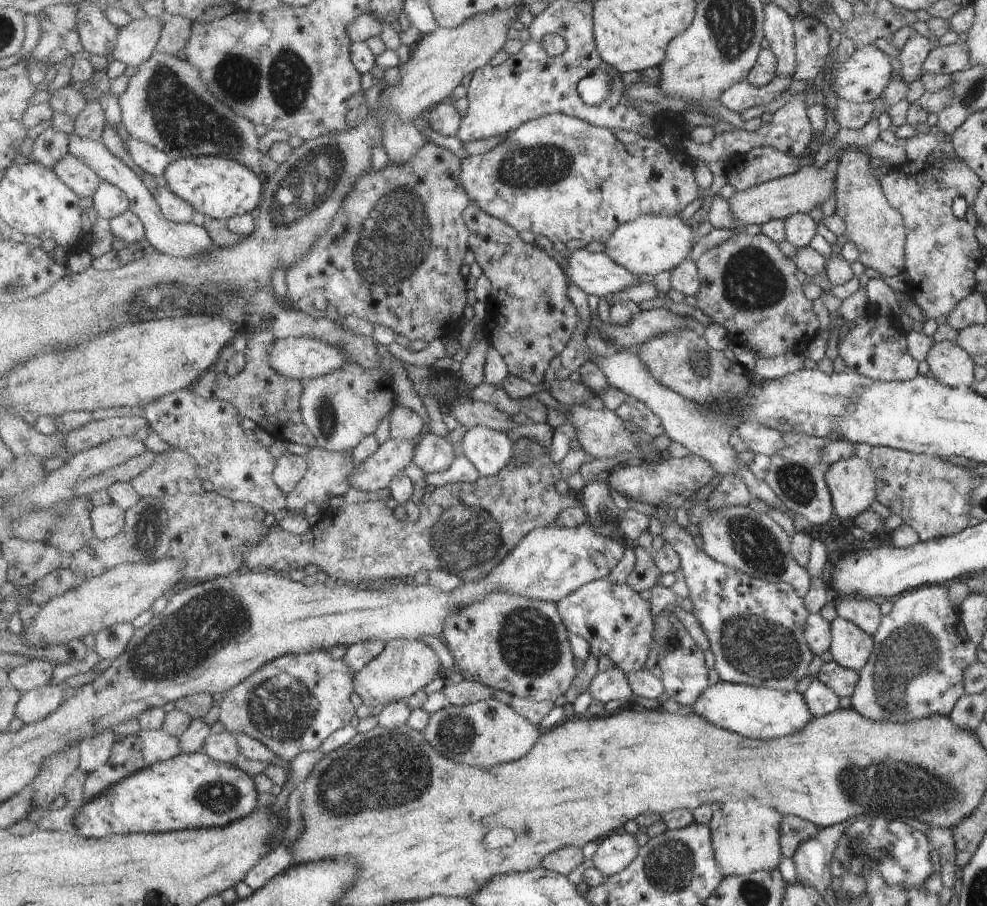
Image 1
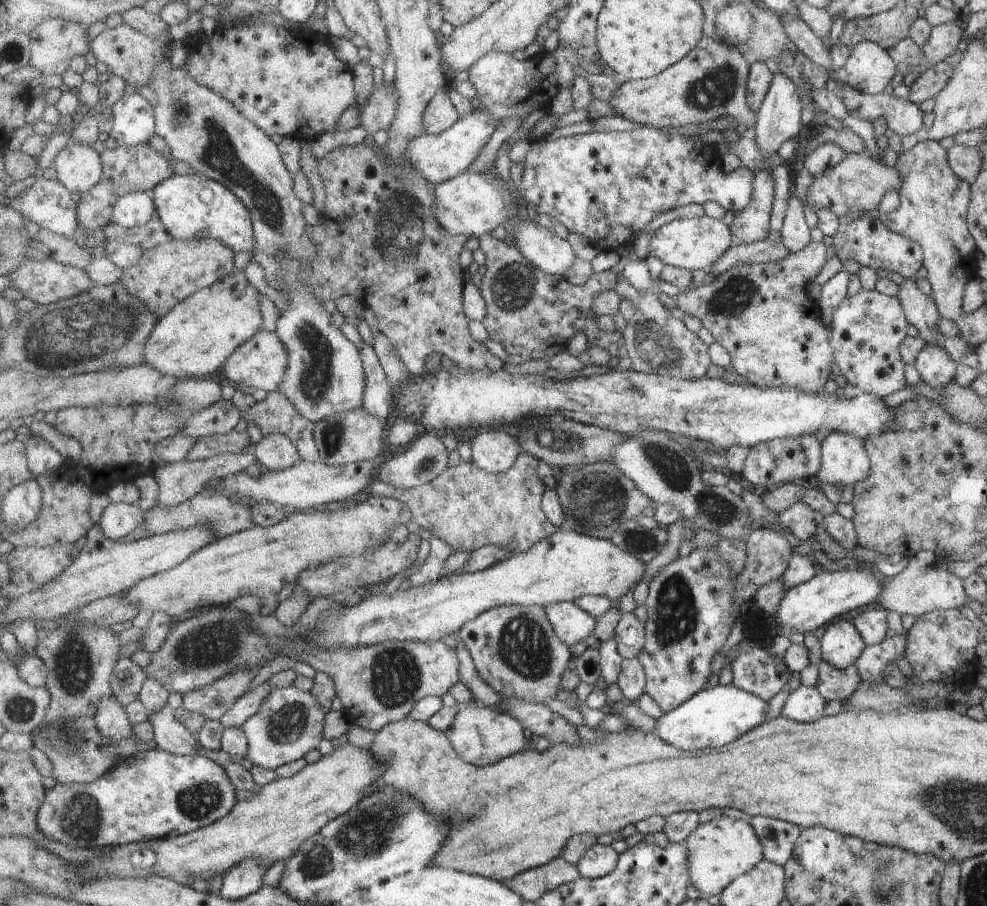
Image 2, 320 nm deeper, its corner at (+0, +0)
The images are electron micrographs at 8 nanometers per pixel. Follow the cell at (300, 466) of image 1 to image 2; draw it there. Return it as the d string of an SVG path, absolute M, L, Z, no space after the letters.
M280 433L265 436L255 445L253 452L260 467L271 472L283 472L297 466L302 460L297 446L285 434Z

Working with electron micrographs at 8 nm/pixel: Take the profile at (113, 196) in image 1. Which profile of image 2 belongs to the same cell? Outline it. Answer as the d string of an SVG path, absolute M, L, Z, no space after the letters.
M131 192L121 196L113 204L112 225L116 228L131 230L135 226L145 226L156 212L150 193Z

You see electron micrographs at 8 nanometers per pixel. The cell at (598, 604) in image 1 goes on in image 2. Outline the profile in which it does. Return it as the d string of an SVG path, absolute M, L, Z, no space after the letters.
M575 601L551 604L546 612L557 636L569 647L587 640L597 628L596 619Z

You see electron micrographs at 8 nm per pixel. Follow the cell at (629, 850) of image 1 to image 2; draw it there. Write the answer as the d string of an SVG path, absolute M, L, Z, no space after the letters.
M594 845L583 854L577 868L581 877L587 879L601 879L617 870L621 856L610 845Z

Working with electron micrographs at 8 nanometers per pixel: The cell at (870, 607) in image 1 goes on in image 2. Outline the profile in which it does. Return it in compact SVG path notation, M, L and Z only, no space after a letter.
M871 608L871 610L863 610L855 614L850 624L861 636L865 646L879 644L886 638L886 613L881 608Z

